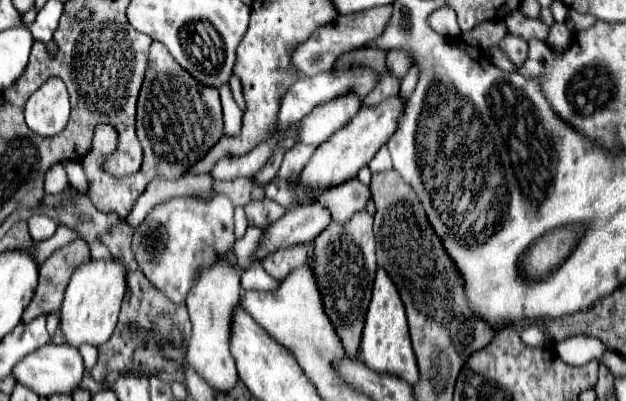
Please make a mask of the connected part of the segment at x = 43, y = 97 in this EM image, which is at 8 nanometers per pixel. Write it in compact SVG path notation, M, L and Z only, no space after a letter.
M49 79L25 105L27 127L43 137L59 135L69 121L69 95L61 79Z

